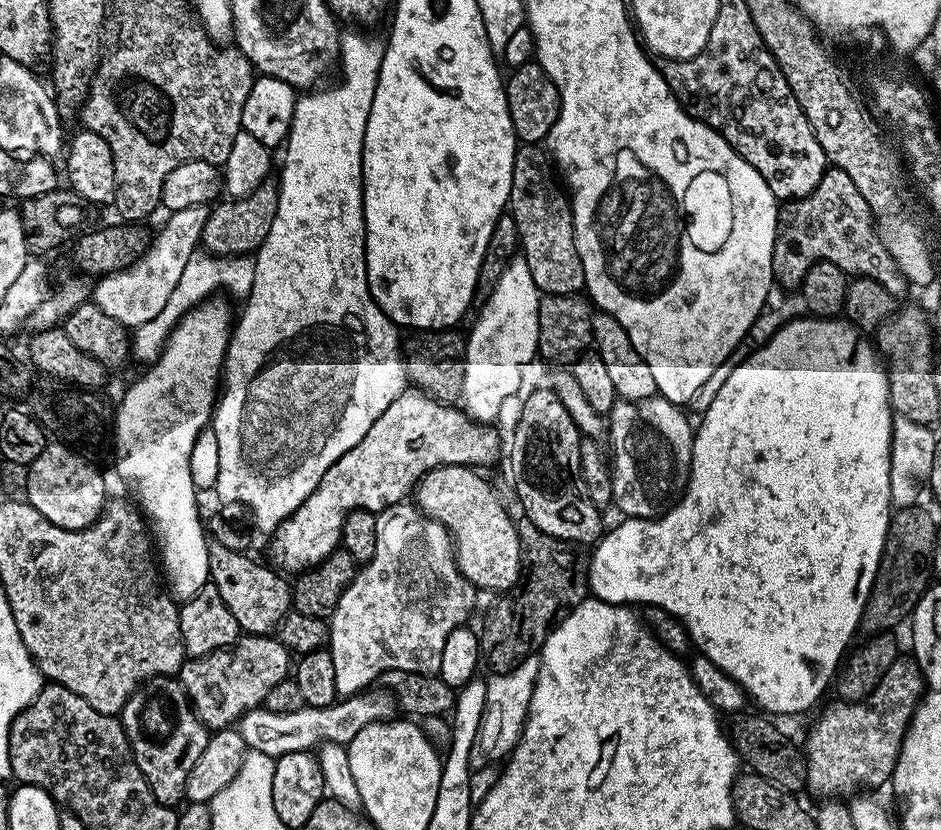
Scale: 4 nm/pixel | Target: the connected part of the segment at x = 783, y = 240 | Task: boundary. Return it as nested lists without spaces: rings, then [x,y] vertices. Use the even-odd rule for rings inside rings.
[[[831,166],[824,169],[818,186],[810,195],[789,200],[779,209],[772,251],[775,283],[789,290],[799,289],[810,266],[823,260],[834,262],[834,266],[847,272],[849,277],[865,276],[867,280],[878,282],[897,298],[903,298],[910,291],[908,280],[880,241],[874,213],[866,198],[858,194],[858,186],[850,182],[846,170]]]

